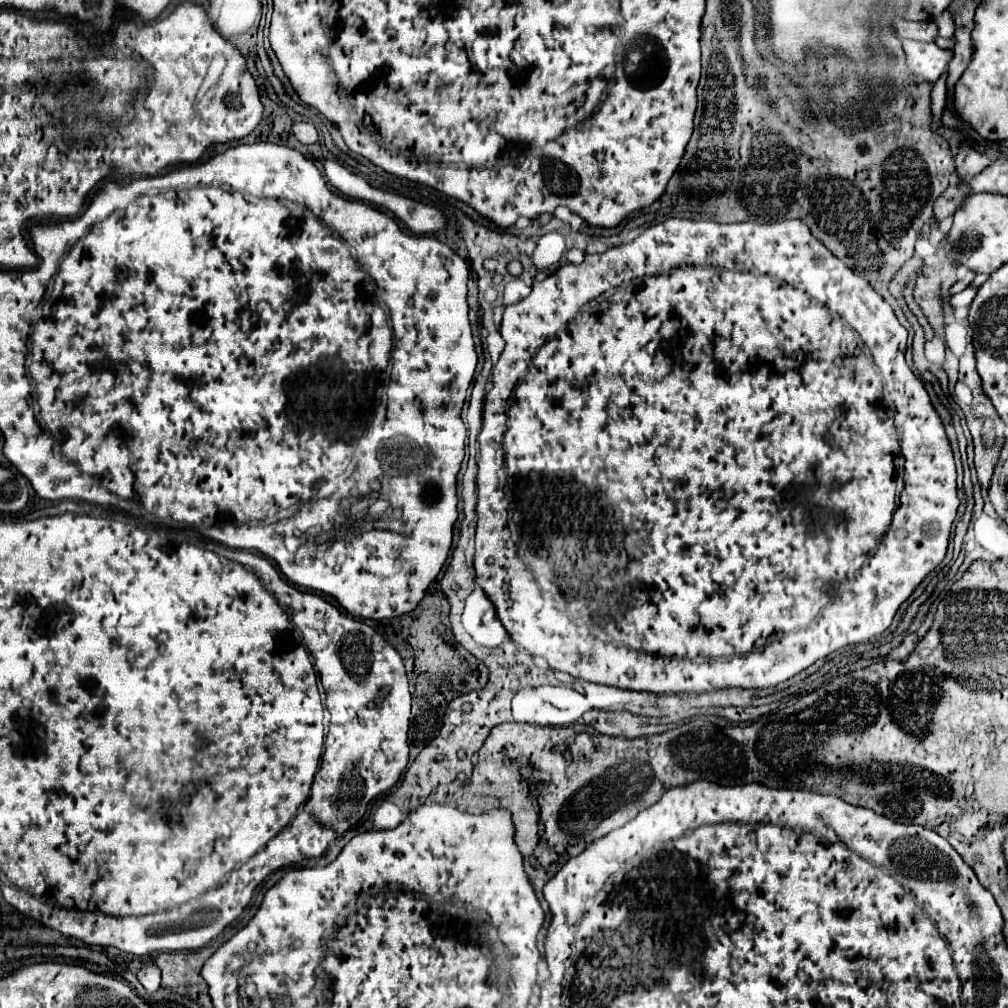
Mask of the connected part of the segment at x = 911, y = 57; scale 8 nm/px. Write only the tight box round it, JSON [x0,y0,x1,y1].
[904,40,952,82]

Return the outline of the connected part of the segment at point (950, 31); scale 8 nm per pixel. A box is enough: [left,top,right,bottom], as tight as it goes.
[934,11,955,37]

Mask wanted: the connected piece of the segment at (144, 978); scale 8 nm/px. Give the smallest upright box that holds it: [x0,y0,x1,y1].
[138,964,160,992]

